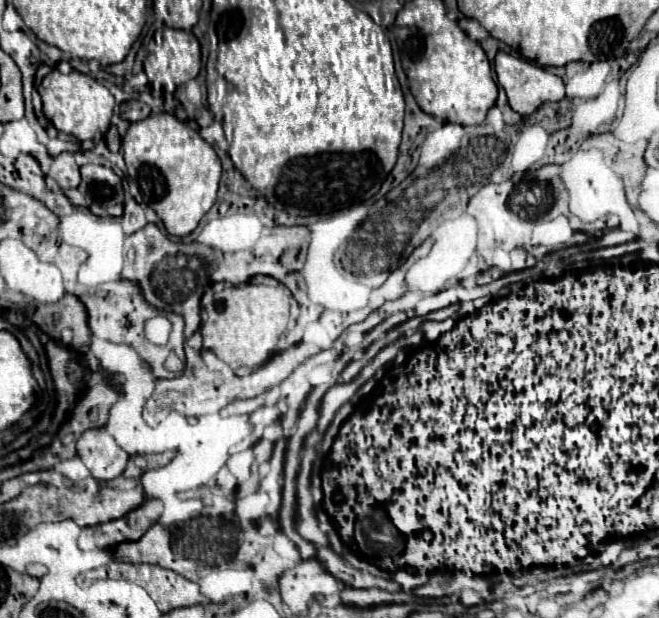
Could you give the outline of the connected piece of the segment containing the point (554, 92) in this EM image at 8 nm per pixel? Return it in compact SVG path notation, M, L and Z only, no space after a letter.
M499 51L493 62L494 71L496 73L497 83L505 89L509 105L513 111L517 111L519 115L531 115L541 103L545 101L561 101L565 97L565 85L561 81L561 77L549 73L547 69L529 63L521 57L513 57L509 53Z

